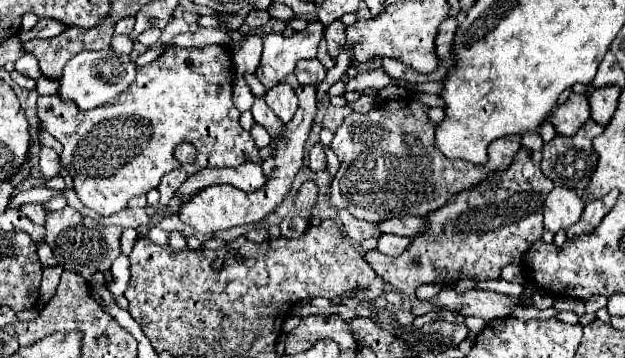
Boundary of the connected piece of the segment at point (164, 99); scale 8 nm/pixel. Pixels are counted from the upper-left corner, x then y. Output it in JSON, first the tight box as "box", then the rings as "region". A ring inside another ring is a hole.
{"box":[38,46,262,216],"region":[[[204,46],[192,50],[170,48],[152,64],[138,68],[134,84],[122,92],[122,96],[116,96],[102,108],[78,112],[74,104],[60,100],[58,94],[40,96],[38,118],[44,130],[64,146],[60,154],[62,164],[70,172],[78,170],[76,194],[80,200],[100,216],[110,216],[124,210],[132,196],[142,196],[148,190],[158,188],[164,174],[182,166],[174,158],[174,148],[182,142],[190,142],[198,150],[196,162],[190,164],[190,174],[196,174],[202,168],[236,168],[244,164],[246,158],[250,158],[254,164],[262,164],[250,132],[246,132],[238,122],[240,112],[232,102],[232,84],[234,62],[228,46]]]}

